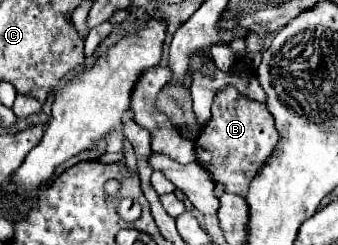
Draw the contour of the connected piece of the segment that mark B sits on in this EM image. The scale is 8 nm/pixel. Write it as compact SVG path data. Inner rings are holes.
M227 85L217 93L213 101L213 115L195 139L197 163L211 173L215 183L225 187L225 193L245 195L251 179L259 173L263 161L273 153L277 141L279 131L275 129L275 119L271 117L267 105L251 101Z

